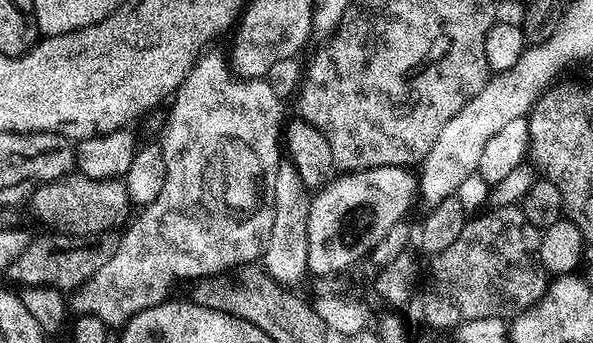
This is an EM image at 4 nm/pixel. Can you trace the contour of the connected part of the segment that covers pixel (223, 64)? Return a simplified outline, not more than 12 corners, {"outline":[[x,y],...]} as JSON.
{"outline":[[215,50],[173,93],[167,181],[70,293],[122,326],[250,265],[284,105]]}

